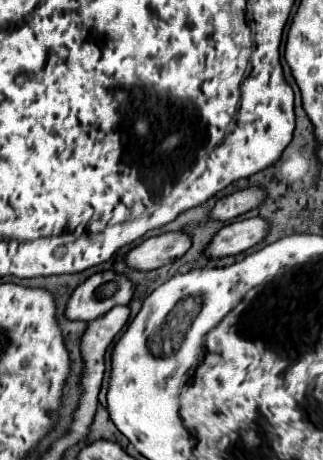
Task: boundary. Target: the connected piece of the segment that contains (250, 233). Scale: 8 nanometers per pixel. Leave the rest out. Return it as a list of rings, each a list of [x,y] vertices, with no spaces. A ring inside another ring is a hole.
[[[250,217],[244,221],[234,221],[222,227],[210,241],[206,253],[208,257],[226,257],[242,253],[258,245],[270,229],[270,221],[262,217]]]

